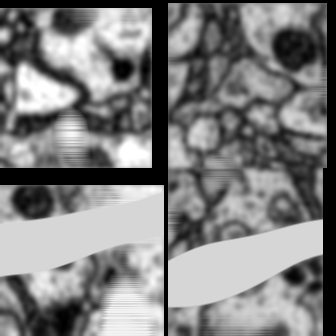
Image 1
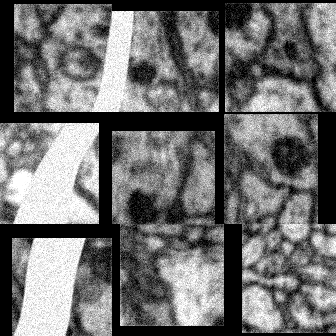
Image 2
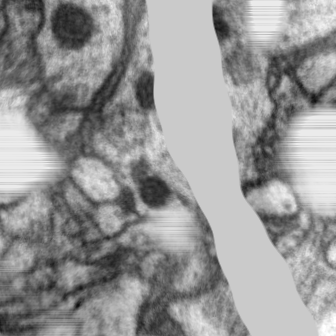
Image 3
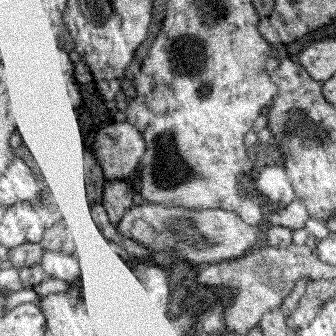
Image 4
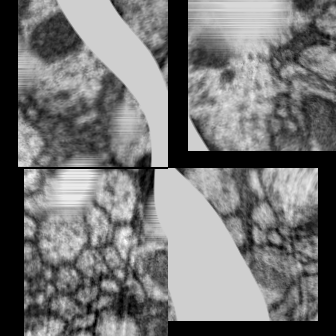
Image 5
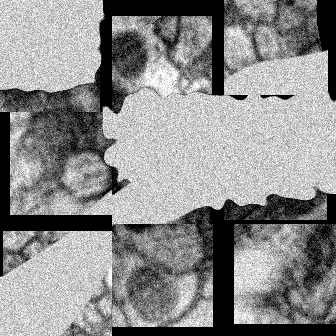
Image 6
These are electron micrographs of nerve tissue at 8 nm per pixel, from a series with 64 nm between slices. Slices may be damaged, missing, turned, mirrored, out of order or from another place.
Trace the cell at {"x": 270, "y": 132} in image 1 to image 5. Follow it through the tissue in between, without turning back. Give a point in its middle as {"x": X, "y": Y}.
{"x": 56, "y": 244}

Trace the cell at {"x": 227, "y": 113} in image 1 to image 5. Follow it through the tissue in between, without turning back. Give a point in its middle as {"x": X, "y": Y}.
{"x": 68, "y": 280}

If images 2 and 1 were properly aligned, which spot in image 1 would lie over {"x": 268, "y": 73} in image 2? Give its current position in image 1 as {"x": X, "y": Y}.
{"x": 93, "y": 303}

